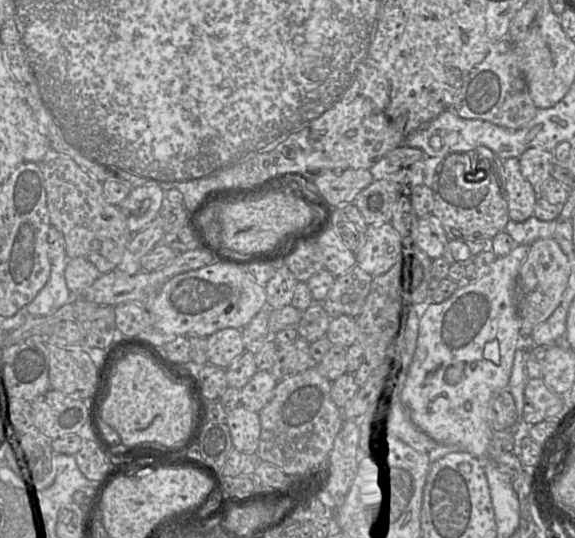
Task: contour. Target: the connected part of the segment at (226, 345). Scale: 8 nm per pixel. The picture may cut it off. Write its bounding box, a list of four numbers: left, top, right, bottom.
[207,328,245,369]

